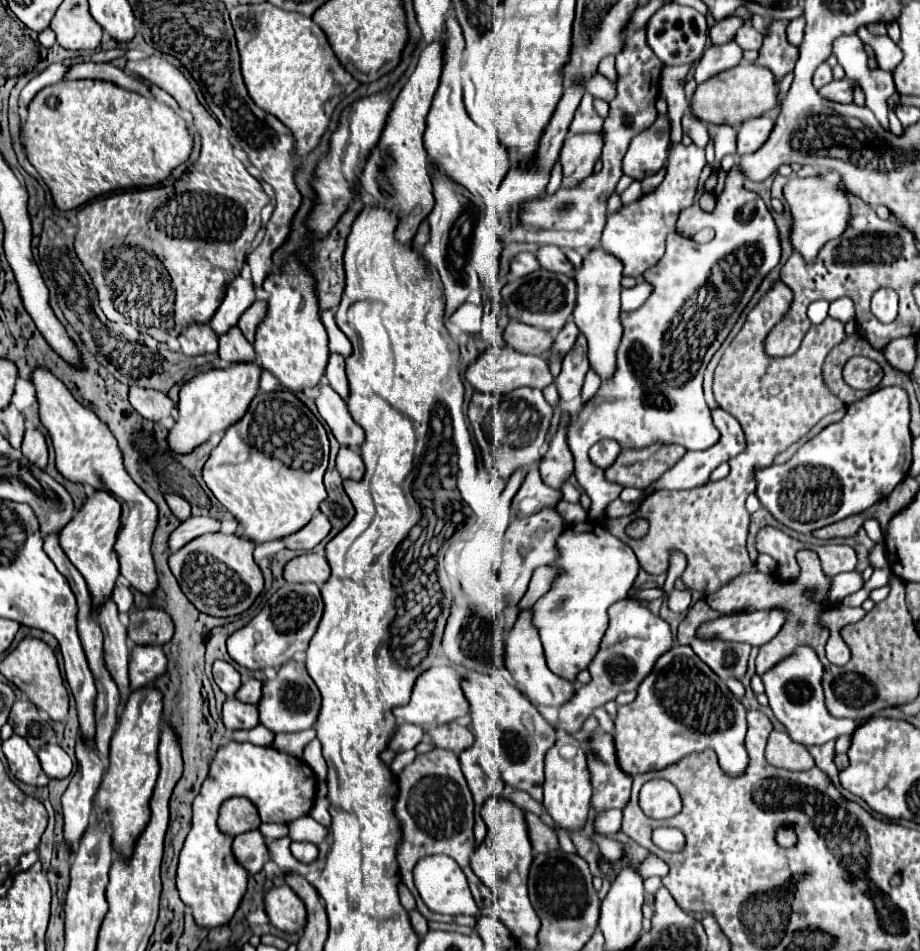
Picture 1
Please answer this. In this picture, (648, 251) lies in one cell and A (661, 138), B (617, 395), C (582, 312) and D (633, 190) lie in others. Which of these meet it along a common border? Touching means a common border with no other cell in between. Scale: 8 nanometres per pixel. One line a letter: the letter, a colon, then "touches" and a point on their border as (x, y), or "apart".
A: touches (667, 151)
B: touches (665, 240)
C: touches (614, 256)
D: touches (634, 201)

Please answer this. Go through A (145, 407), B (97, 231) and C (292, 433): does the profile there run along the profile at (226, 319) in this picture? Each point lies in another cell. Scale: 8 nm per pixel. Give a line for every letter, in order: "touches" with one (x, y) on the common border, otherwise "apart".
A: apart
B: touches (223, 297)
C: apart

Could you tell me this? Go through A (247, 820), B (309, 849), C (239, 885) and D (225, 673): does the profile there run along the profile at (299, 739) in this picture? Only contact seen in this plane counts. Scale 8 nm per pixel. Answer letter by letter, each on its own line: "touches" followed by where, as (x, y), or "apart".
A: apart
B: apart
C: touches (285, 752)
D: apart

